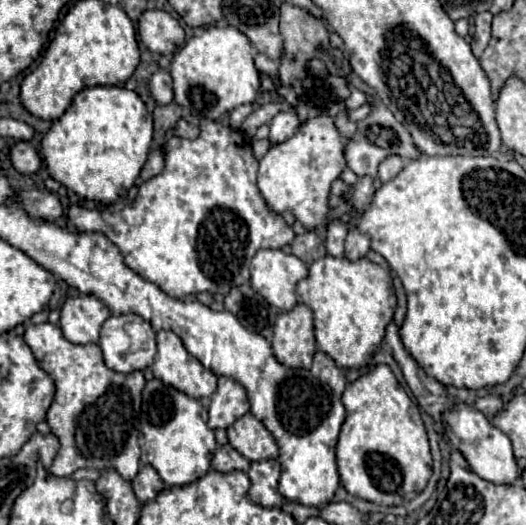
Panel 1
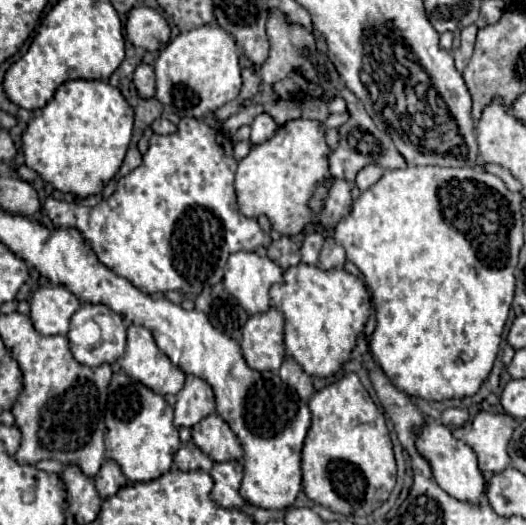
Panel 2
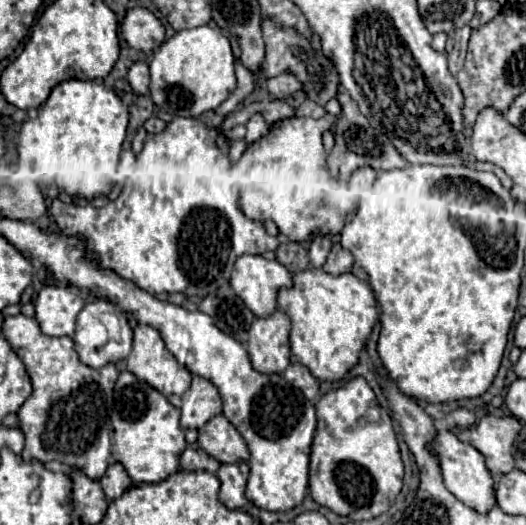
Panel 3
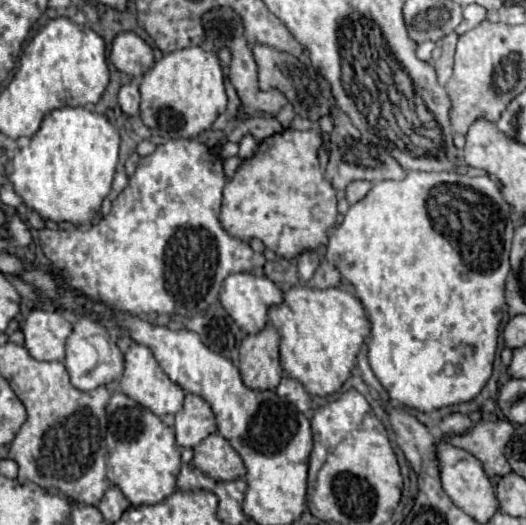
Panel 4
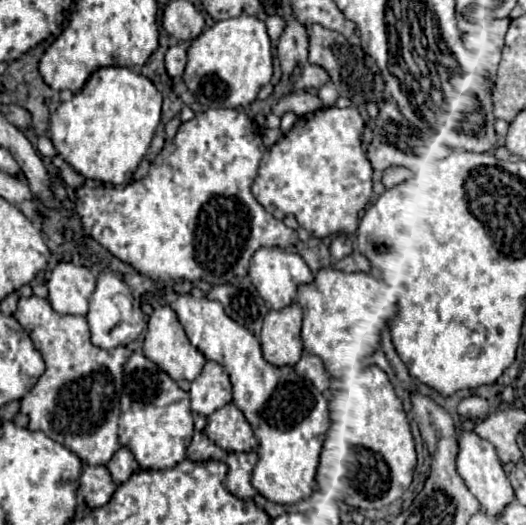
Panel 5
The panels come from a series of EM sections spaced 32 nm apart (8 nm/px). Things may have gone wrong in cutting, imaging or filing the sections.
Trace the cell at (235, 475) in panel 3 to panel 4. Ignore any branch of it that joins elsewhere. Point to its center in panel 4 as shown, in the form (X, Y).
(230, 494)

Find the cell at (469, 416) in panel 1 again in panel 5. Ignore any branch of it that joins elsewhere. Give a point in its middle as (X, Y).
(478, 463)

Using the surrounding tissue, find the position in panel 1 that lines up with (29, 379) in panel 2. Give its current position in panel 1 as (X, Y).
(62, 389)

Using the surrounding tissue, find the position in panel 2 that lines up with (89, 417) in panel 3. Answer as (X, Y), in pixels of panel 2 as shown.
(83, 416)

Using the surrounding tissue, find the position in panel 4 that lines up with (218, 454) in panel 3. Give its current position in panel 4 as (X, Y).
(214, 471)

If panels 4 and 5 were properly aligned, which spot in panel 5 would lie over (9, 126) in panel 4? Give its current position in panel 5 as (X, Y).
(53, 78)

